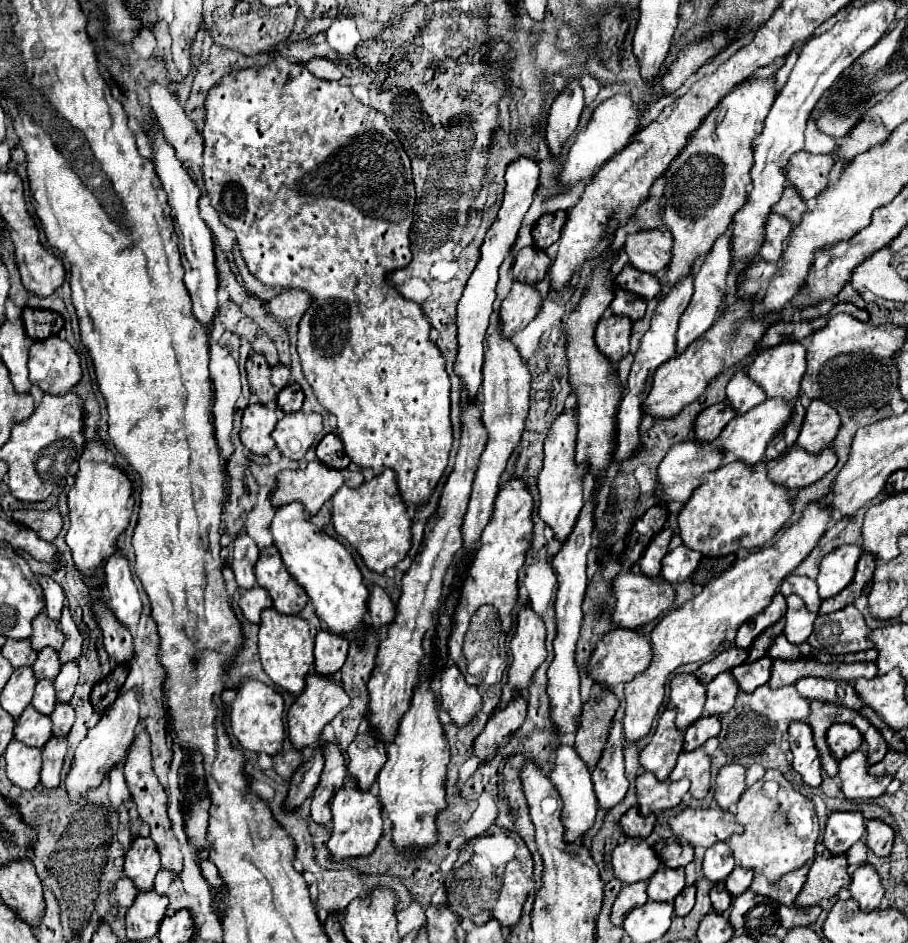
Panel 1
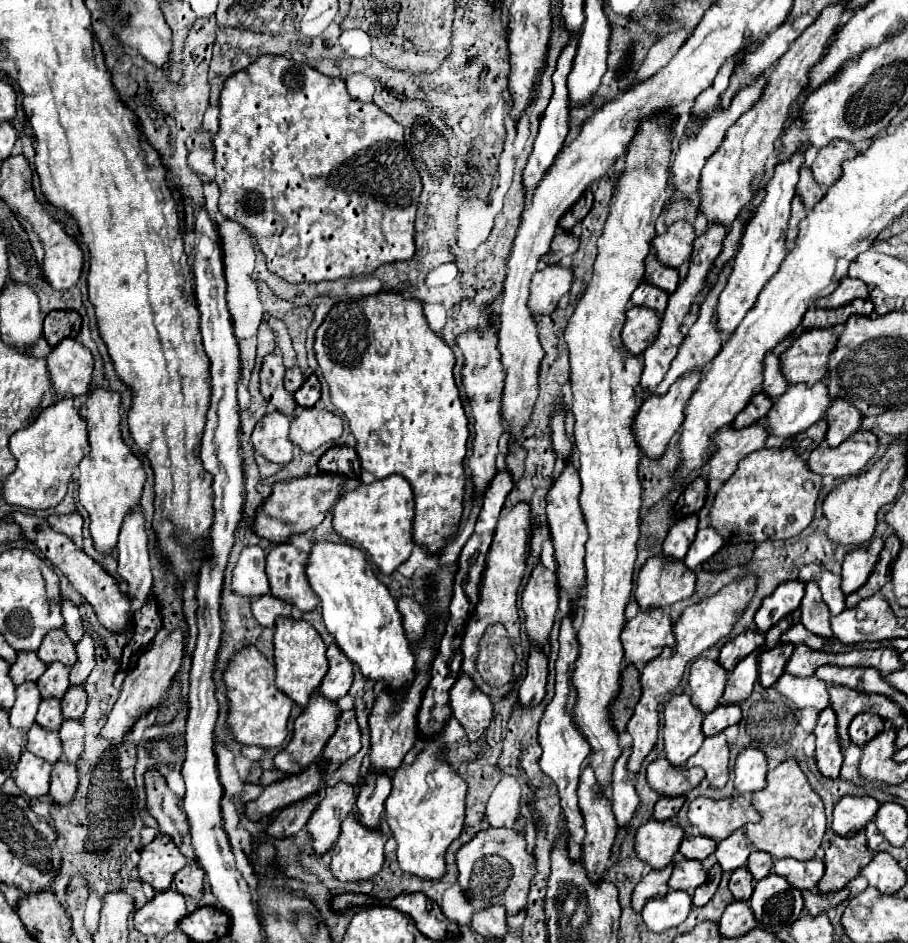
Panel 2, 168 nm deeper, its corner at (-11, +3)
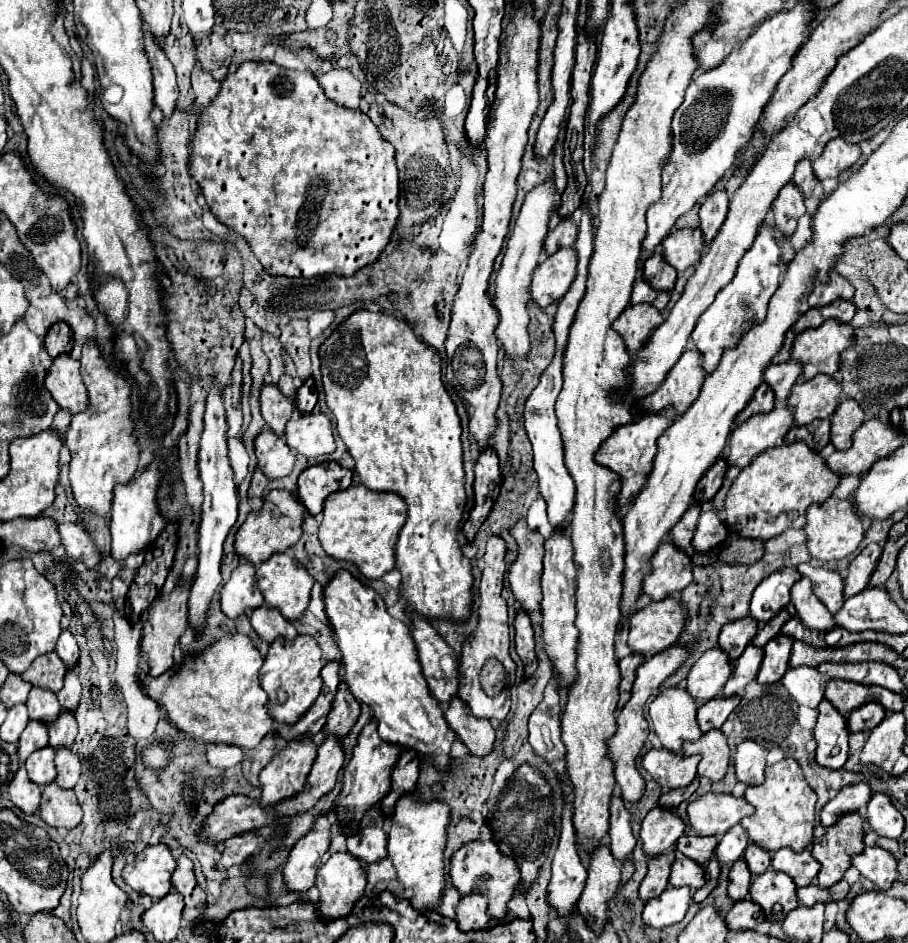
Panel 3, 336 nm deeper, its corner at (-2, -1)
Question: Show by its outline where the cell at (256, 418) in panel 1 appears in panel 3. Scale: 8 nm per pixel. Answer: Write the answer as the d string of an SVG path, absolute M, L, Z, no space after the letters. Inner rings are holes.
M262 430L254 440L258 468L270 480L288 476L292 472L292 466L294 466L294 460L296 460L288 446L276 446L278 440L280 438L270 430Z

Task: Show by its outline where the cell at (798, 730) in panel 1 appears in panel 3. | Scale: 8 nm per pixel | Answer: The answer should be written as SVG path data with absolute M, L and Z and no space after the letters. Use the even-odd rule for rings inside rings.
M822 700L814 728L816 764L822 768L840 770L848 758L848 734L846 718L828 700ZM834 748L840 748L840 752L832 754Z

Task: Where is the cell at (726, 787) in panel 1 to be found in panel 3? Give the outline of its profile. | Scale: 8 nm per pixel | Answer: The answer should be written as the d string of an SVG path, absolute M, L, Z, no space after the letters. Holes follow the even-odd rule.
M744 740L738 744L734 754L734 770L736 778L748 786L762 784L764 780L764 762L766 762L768 750L758 746L752 740Z

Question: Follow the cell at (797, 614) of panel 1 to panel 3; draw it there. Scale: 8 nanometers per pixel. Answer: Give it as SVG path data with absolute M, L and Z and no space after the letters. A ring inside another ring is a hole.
M800 578L792 586L790 596L792 596L790 602L794 604L802 624L806 624L806 628L816 630L816 632L834 630L834 626L824 626L824 624L834 624L834 620L832 620L832 614L828 612L828 608L814 596L812 584L810 584L808 578Z

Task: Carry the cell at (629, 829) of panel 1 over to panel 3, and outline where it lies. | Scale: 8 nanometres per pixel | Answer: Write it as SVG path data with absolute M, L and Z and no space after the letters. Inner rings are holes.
M690 784L688 788L680 788L680 790L670 790L670 792L666 792L666 794L660 796L660 806L672 810L672 808L678 806L680 802L688 800L688 798L694 794L694 790L696 790L696 784Z

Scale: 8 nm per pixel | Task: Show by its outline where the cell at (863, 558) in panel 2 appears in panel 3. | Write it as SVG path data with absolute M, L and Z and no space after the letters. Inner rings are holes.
M868 544L848 566L848 576L844 578L844 598L850 598L858 592L862 592L870 580L872 570L876 568L876 562L882 554L880 544Z

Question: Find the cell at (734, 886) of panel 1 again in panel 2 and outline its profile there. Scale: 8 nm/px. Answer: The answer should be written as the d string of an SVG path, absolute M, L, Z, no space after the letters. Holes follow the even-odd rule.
M753 850L751 856L749 856L749 864L747 864L747 868L751 870L751 874L753 874L755 880L761 880L761 878L765 878L765 876L771 874L773 858L771 858L767 852Z

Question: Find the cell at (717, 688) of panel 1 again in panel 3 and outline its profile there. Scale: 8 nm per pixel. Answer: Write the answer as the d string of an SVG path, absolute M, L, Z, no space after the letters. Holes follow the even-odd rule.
M748 646L742 656L738 660L732 662L732 676L726 682L722 696L730 698L730 696L742 696L746 684L750 684L752 680L756 680L756 674L760 670L760 662L764 658L764 650L756 648L756 646Z

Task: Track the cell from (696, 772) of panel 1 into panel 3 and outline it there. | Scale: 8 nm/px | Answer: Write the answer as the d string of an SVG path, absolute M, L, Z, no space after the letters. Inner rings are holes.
M710 730L696 742L686 742L684 756L694 756L694 754L702 756L698 764L698 776L706 776L712 782L718 782L724 778L730 750L726 744L726 736L720 730Z

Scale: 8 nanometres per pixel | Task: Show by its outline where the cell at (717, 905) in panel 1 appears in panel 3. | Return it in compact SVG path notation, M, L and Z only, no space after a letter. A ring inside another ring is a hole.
M744 860L734 862L732 870L730 870L730 884L728 884L728 896L736 902L736 900L744 900L748 896L748 888L750 888L750 880L752 874L746 866Z

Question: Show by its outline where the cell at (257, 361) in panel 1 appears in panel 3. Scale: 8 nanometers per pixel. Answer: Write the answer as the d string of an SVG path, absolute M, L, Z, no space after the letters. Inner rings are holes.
M266 382L262 386L262 392L260 392L260 404L262 404L262 416L264 416L266 424L278 436L282 436L284 434L284 426L286 426L286 422L290 420L290 416L294 412L292 402L286 396L282 396L278 386Z

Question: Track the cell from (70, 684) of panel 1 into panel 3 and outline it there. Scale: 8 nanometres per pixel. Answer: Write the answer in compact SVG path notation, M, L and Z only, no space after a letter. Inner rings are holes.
M62 712L62 716L58 716L58 720L54 720L54 724L48 724L50 730L50 746L58 748L58 746L72 746L74 738L76 738L76 716L74 712Z

